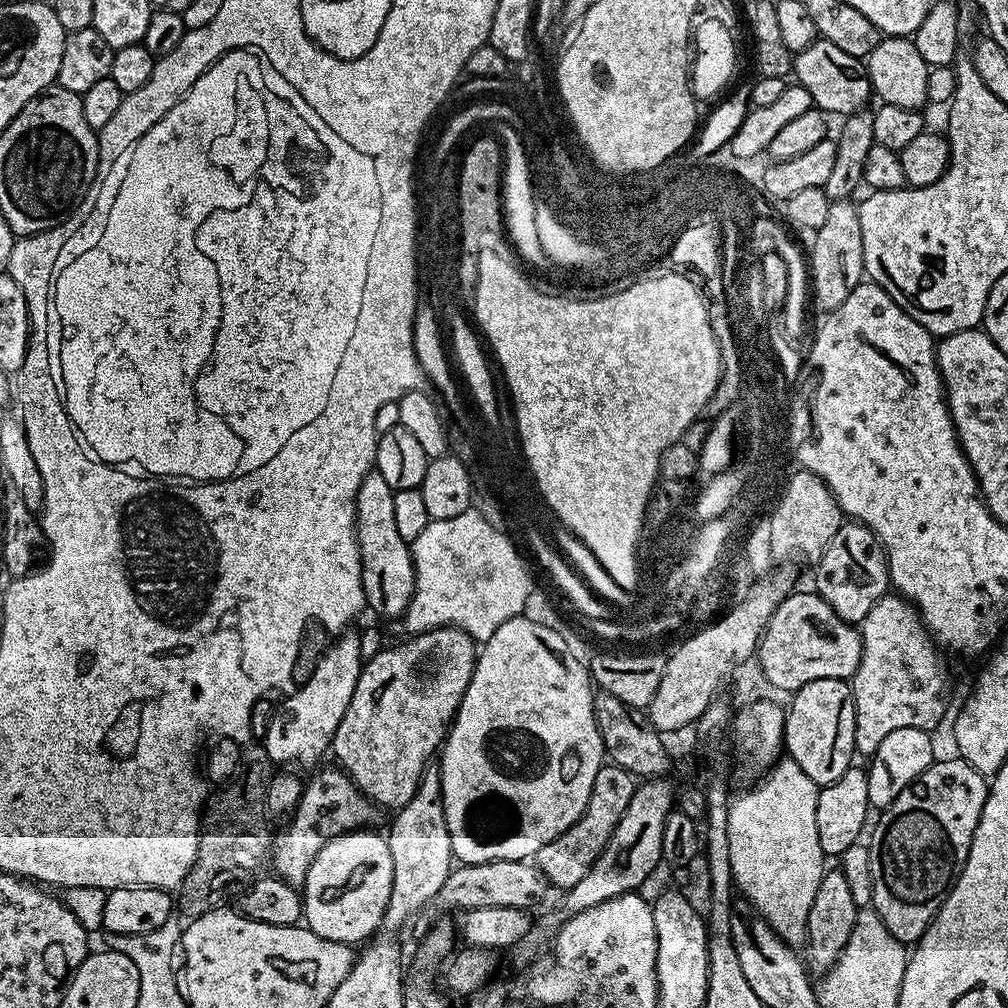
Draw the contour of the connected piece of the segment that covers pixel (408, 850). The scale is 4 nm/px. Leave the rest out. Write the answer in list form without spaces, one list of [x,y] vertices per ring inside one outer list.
[[[429,763],[418,782],[414,798],[410,798],[410,802],[406,802],[406,806],[398,809],[393,816],[396,817],[392,820],[392,829],[386,832],[386,839],[394,862],[394,882],[383,927],[399,930],[415,912],[422,910],[422,906],[434,898],[434,894],[438,894],[442,882],[446,882],[454,867],[450,830],[446,826],[442,806],[439,763]]]

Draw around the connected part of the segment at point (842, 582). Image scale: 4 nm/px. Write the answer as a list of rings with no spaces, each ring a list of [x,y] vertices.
[[[841,523],[838,534],[830,538],[830,546],[814,565],[816,585],[814,591],[837,612],[842,619],[856,626],[870,614],[870,606],[878,602],[889,591],[888,560],[876,535],[864,524]]]

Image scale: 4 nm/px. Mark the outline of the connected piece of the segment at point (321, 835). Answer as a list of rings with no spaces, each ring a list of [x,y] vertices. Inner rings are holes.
[[[336,766],[331,767],[321,767],[315,773],[317,776],[303,785],[301,800],[295,812],[284,824],[285,828],[275,833],[270,864],[271,867],[276,867],[275,875],[287,884],[303,885],[310,870],[310,862],[314,862],[318,850],[322,850],[326,842],[343,832],[355,832],[375,825],[372,823],[376,820],[376,812],[378,813],[377,805],[361,792],[360,787],[352,781],[347,772]]]

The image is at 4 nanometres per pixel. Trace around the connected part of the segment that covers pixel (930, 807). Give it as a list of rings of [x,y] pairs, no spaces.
[[[953,758],[953,760],[937,759],[909,786],[909,788],[902,790],[902,794],[898,794],[898,798],[894,798],[894,802],[890,807],[883,809],[883,811],[879,813],[880,821],[877,822],[876,829],[872,832],[872,840],[870,839],[870,843],[868,844],[868,853],[870,854],[870,878],[874,882],[871,907],[878,914],[878,918],[882,918],[886,930],[890,930],[890,934],[894,934],[894,938],[898,938],[906,946],[915,945],[916,941],[920,939],[920,935],[927,930],[930,926],[930,922],[936,916],[936,912],[942,906],[945,896],[948,895],[949,888],[956,883],[956,877],[959,876],[960,871],[963,870],[966,858],[970,854],[974,830],[978,826],[978,818],[982,818],[982,806],[986,802],[989,791],[989,781],[981,772],[970,767],[966,761],[959,758]]]

